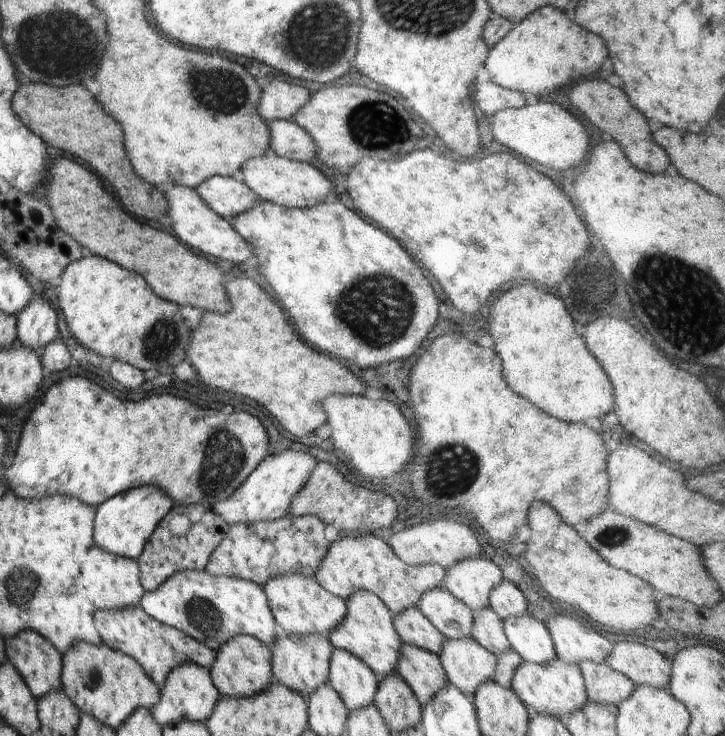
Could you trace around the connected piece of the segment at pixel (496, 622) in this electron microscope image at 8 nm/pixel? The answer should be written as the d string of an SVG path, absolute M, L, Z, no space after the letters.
M492 606L478 610L472 618L475 618L475 622L472 622L475 624L472 626L472 637L482 648L486 648L488 652L492 652L496 656L511 648L506 634L504 634L503 620L496 614Z

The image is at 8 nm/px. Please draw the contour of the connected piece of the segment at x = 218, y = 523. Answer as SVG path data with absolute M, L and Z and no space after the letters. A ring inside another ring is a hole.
M175 505L162 519L162 522L158 524L156 530L154 530L154 534L150 536L150 540L144 544L142 554L137 559L140 570L140 582L145 592L156 590L162 582L166 582L170 576L174 576L178 572L184 570L202 572L202 570L205 570L210 555L218 548L218 544L224 540L228 529L229 525L213 511L210 505ZM174 512L188 514L188 518L192 522L192 528L190 528L188 536L170 536L170 532L168 532L166 526L170 522L168 520L170 514L174 514Z

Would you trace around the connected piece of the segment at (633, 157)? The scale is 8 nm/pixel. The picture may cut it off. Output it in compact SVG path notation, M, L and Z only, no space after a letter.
M588 78L588 80L580 80L578 84L572 85L569 89L567 91L570 104L576 110L580 110L602 132L608 132L636 168L650 172L650 174L658 174L668 168L667 152L654 142L651 129L648 128L650 120L642 116L642 112L632 108L632 104L628 102L628 98L624 96L624 92L620 88L614 88L604 80Z

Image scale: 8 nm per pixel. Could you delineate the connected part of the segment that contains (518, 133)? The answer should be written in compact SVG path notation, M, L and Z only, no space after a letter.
M538 102L519 109L507 108L490 117L490 132L494 140L504 144L532 162L538 162L546 168L568 170L584 162L589 156L590 136L586 128L570 112L554 102Z

